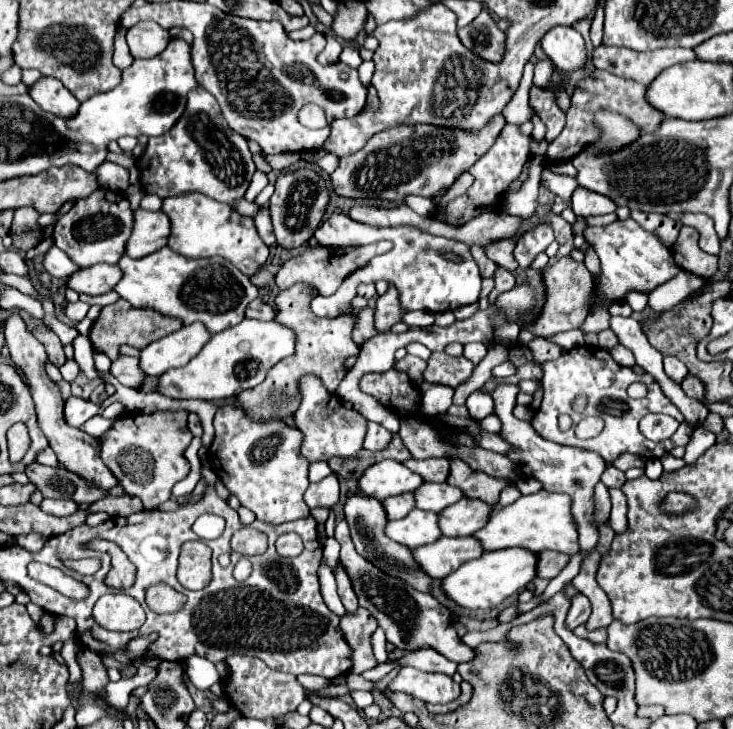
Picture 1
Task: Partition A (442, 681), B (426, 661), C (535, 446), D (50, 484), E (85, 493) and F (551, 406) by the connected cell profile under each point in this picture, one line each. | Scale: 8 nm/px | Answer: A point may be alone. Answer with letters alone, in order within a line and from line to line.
A
B
C
D E
F

